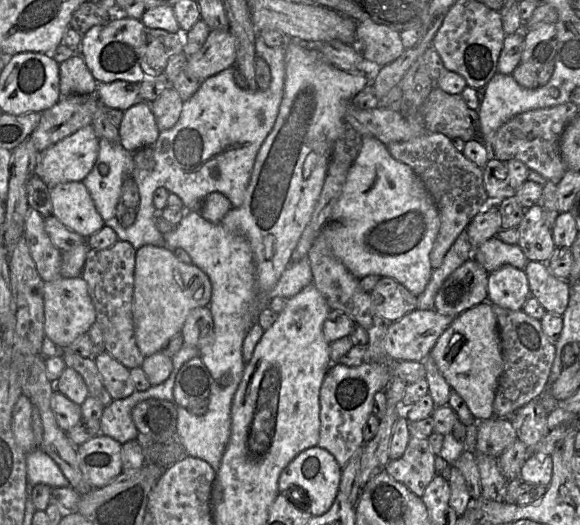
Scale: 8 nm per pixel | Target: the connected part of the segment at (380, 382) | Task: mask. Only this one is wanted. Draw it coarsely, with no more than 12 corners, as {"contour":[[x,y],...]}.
{"contour":[[423,362],[331,364],[317,447],[343,468],[364,446],[374,397]]}

